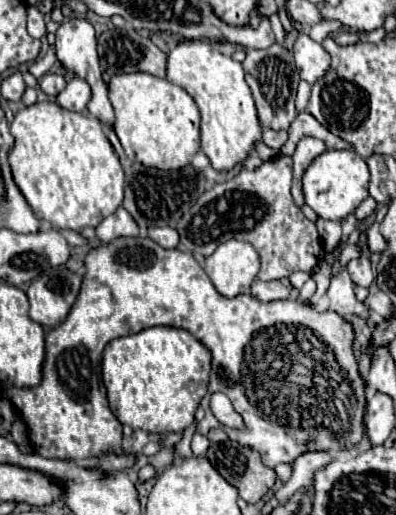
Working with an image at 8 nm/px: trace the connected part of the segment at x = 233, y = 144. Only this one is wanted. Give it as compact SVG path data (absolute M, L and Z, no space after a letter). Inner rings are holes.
M180 41L168 51L166 71L166 79L180 85L200 109L202 151L210 159L212 167L222 171L242 163L254 149L254 141L262 135L252 93L244 81L242 65L236 63L230 55L224 55L218 45L210 41Z

